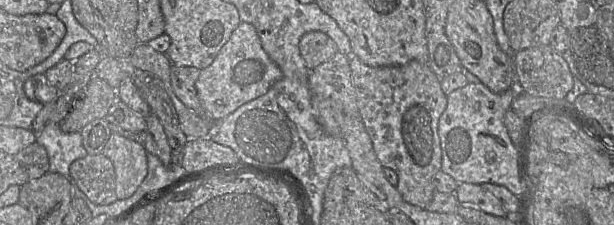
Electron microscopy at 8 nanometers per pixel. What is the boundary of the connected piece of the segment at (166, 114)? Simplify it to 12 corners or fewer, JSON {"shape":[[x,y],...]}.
{"shape":[[134,71],[132,81],[162,123],[179,169],[188,138],[164,84]]}

